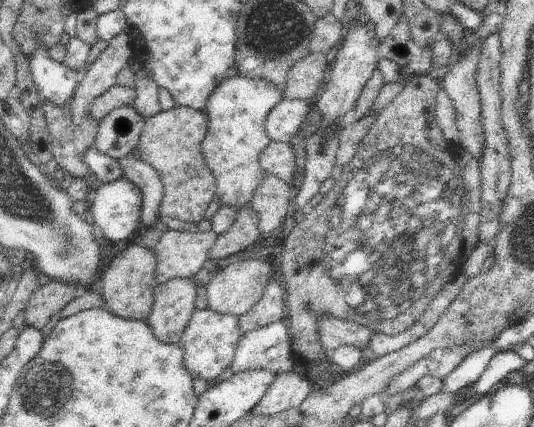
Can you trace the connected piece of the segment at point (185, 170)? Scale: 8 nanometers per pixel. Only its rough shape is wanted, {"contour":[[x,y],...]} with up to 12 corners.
{"contour":[[205,111],[148,118],[136,152],[162,180],[159,216],[198,225],[217,188]]}

